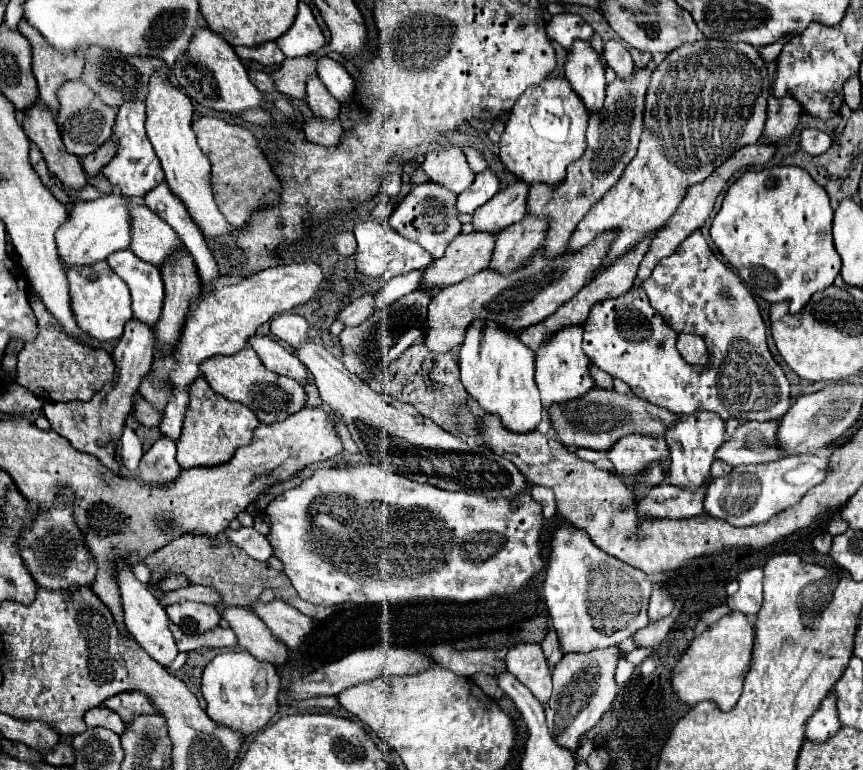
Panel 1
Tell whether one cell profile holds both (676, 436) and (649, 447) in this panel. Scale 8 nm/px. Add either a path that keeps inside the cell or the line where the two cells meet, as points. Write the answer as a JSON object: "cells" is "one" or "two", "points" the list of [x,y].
{"cells":"two","points":[[664,438],[666,439],[667,447],[669,448],[671,456],[671,466],[667,475],[666,482]]}

